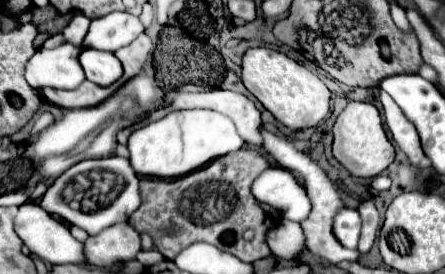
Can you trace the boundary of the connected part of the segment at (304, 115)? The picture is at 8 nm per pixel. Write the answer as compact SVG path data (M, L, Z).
M250 48L242 58L242 82L260 104L286 128L302 130L316 126L330 110L330 90L306 66L272 48Z

